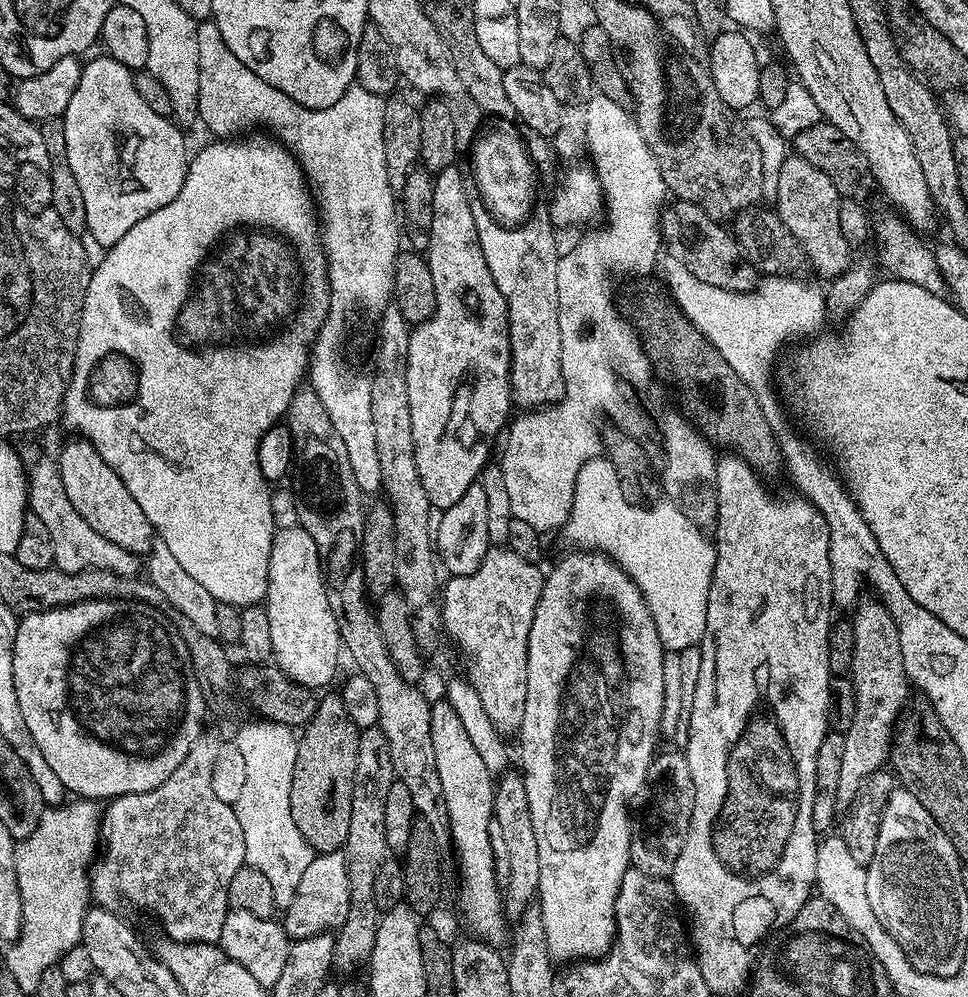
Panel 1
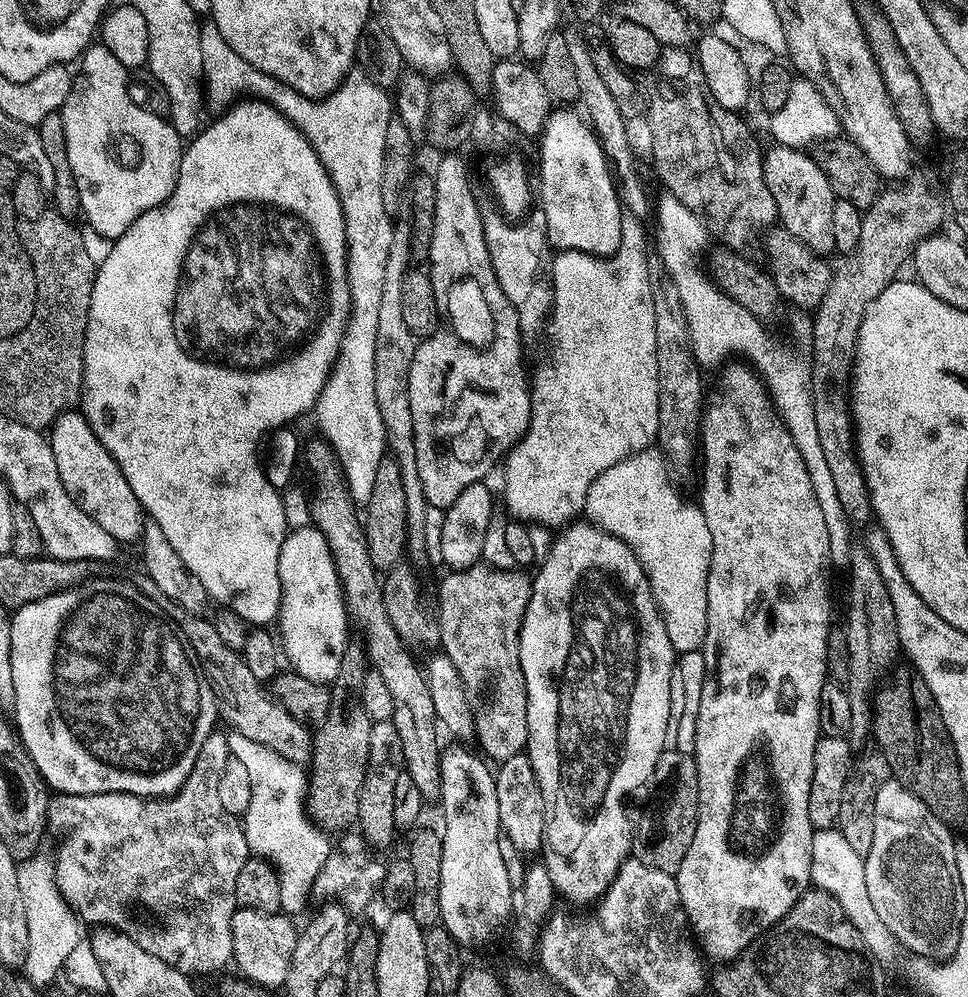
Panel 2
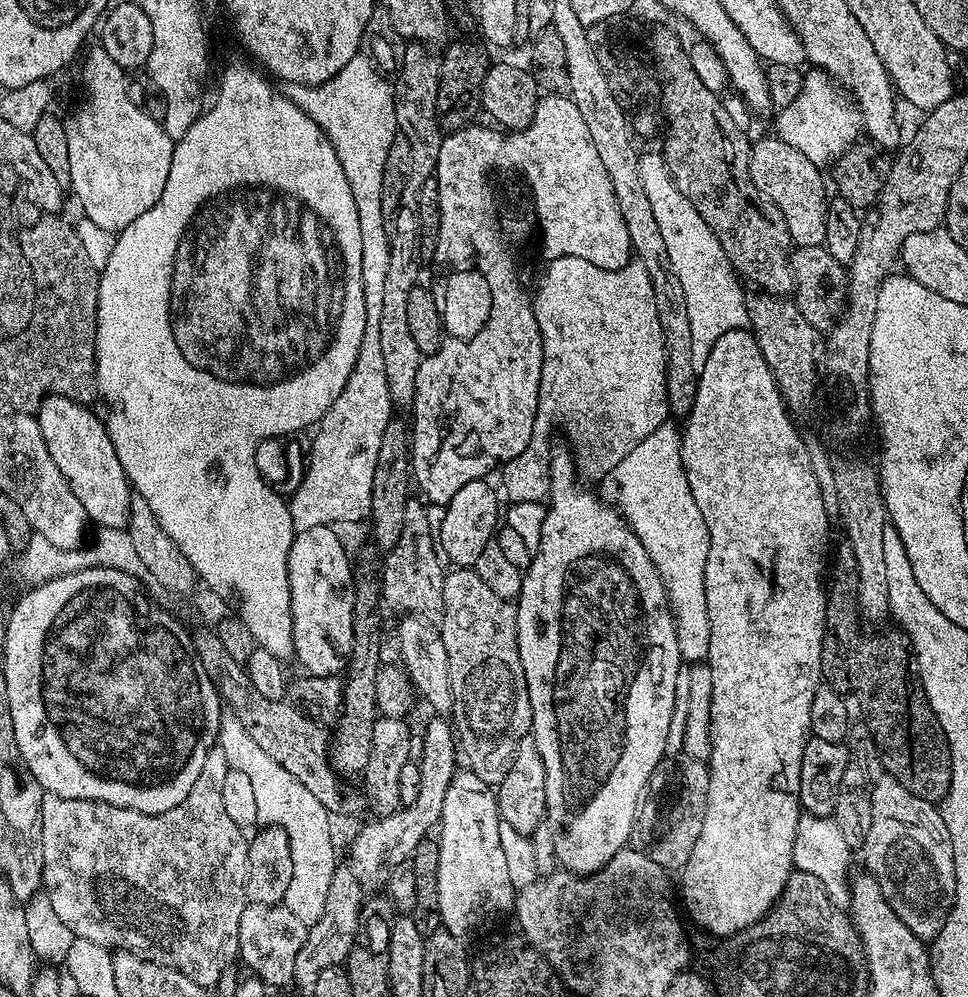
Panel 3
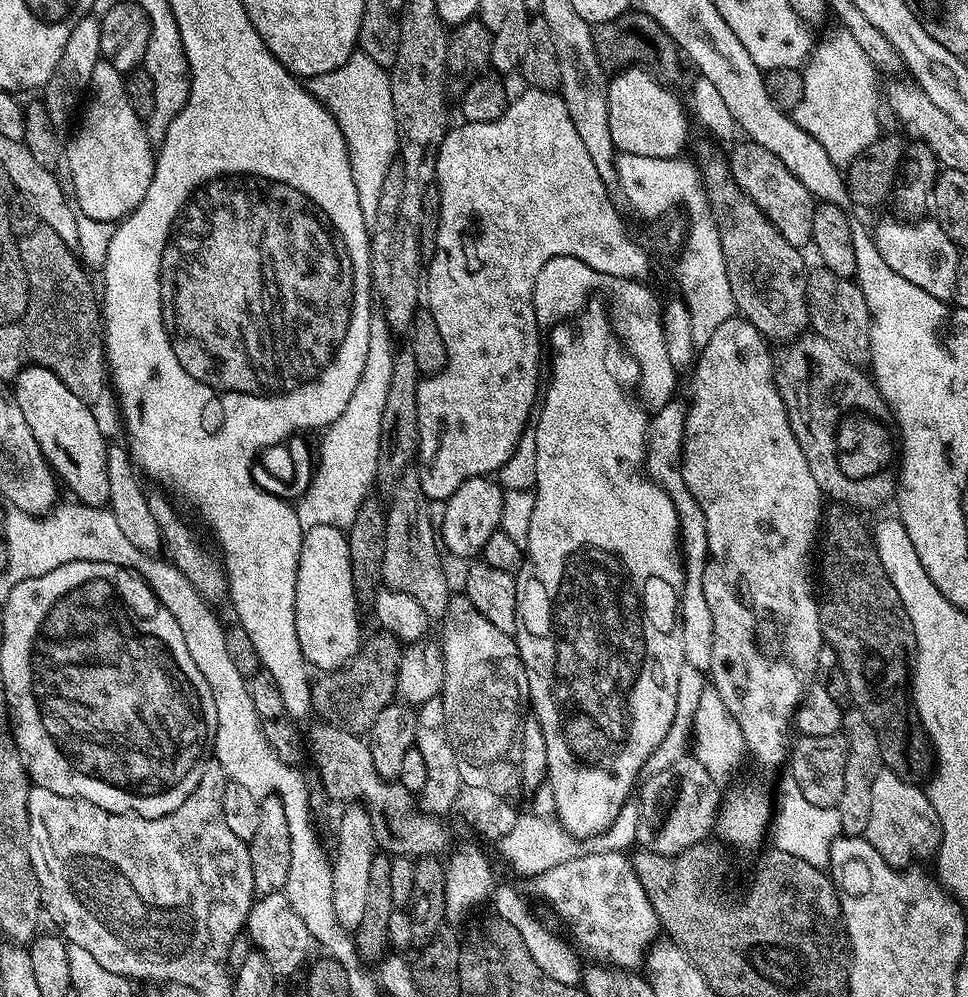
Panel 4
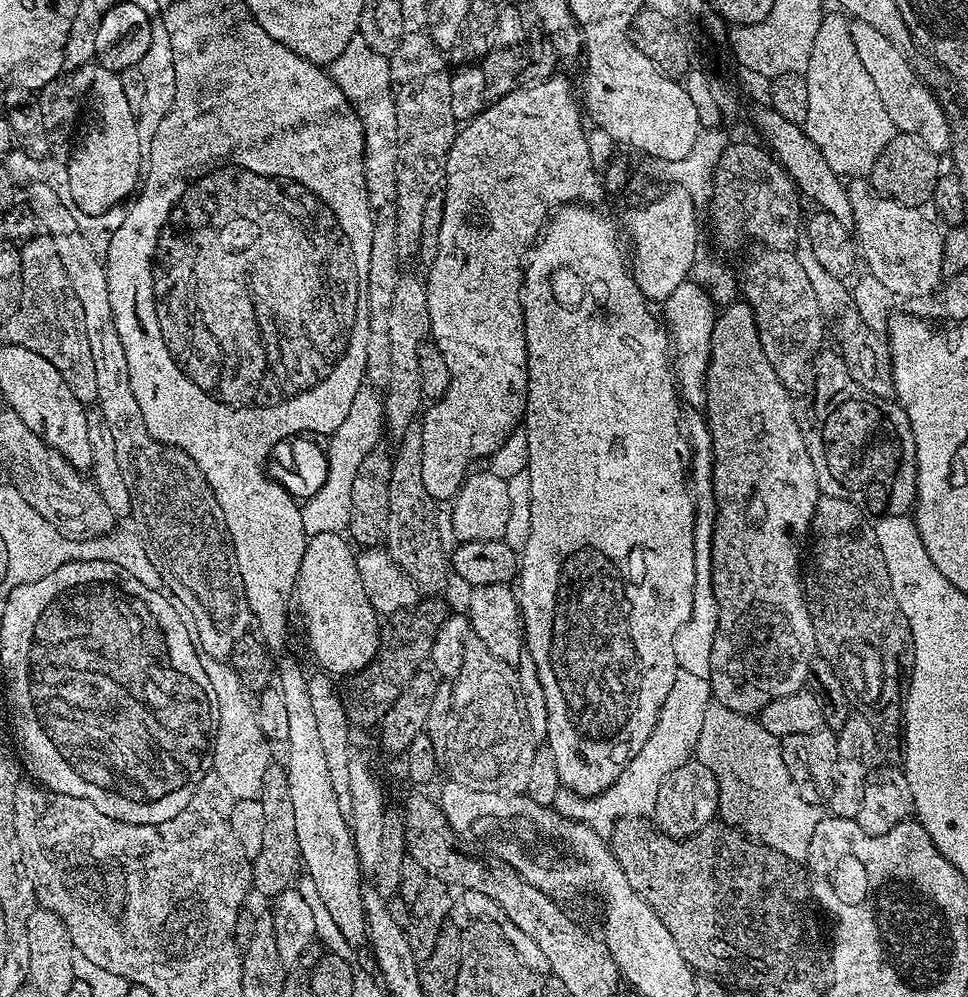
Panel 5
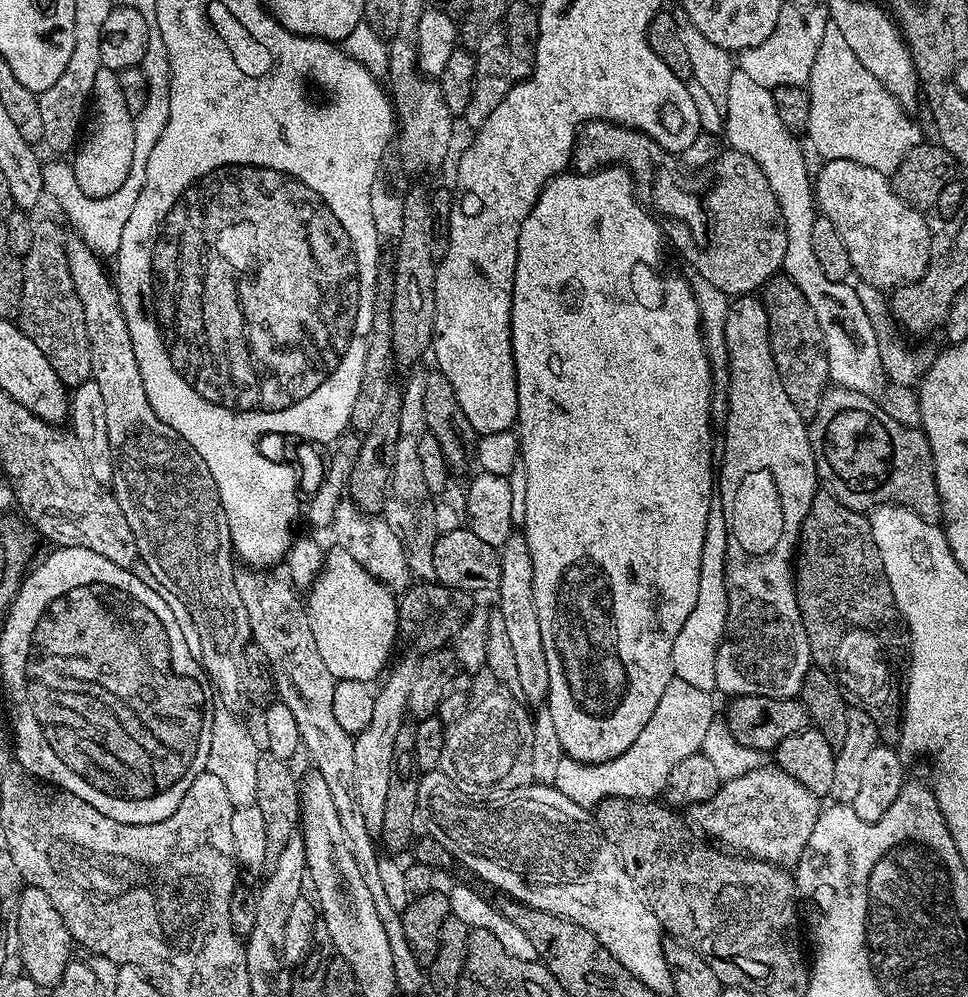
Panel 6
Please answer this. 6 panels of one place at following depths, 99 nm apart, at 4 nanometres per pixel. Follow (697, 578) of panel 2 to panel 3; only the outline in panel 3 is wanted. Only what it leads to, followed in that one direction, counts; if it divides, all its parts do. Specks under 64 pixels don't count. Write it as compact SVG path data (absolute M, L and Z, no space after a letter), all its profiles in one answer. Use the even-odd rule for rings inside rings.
M645 442L634 446L614 470L610 470L599 481L598 492L609 505L615 506L628 529L646 546L646 554L650 554L650 562L658 570L664 588L668 592L668 602L673 616L676 617L676 637L681 661L700 660L700 664L688 668L690 674L690 703L686 727L684 728L683 753L696 760L707 761L710 754L710 704L714 690L714 674L710 666L704 662L710 650L710 614L706 610L706 554L710 550L710 534L706 530L706 522L702 518L702 510L698 510L698 502L694 502L694 494L690 494L690 482L686 482L686 469L682 466L682 454L679 443L656 444Z

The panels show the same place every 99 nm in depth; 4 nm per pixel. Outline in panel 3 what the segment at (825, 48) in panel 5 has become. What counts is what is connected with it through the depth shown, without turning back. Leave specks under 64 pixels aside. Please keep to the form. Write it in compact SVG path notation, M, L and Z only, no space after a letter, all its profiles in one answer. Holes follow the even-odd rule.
M819 70L804 72L802 94L798 94L790 106L779 109L777 116L780 117L776 120L775 135L786 142L786 146L794 146L798 154L806 154L806 158L818 166L824 166L824 163L827 165L830 158L842 155L847 148L857 143L862 132L853 101L827 72Z

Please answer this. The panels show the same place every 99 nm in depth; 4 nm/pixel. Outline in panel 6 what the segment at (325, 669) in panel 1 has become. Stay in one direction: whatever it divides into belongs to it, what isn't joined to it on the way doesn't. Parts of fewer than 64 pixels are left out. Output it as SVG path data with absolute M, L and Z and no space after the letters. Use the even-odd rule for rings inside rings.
M333 547L331 551L325 555L324 567L315 582L310 585L310 591L307 593L309 596L306 596L310 630L314 630L314 642L318 642L318 650L326 662L326 670L330 670L330 674L335 676L337 681L358 679L372 682L380 671L383 673L389 667L388 659L392 656L392 647L395 646L396 640L398 641L398 600L381 580L375 580L367 570L358 566L358 562L354 562L354 558L350 558L344 548Z

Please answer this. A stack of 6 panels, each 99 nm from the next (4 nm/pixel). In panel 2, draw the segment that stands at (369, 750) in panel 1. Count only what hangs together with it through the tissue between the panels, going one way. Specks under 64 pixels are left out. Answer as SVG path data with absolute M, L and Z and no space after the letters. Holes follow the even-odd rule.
M377 720L370 730L370 754L368 769L362 778L362 790L358 794L358 814L356 824L369 845L388 844L392 840L392 832L397 831L394 822L394 785L402 774L404 755L402 754L402 738L398 738L398 730L391 720Z

